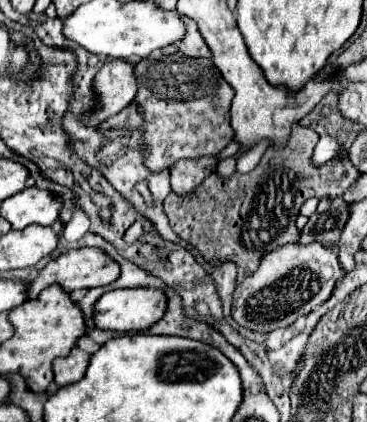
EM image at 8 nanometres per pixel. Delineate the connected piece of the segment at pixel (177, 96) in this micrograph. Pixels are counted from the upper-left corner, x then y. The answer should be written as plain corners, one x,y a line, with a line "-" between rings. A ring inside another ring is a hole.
181,53
163,57
149,55
137,61
133,71
139,85
135,103
143,117
143,163
151,173
169,169
179,159
217,155
231,143
229,109
233,87
217,73
211,59
191,59

